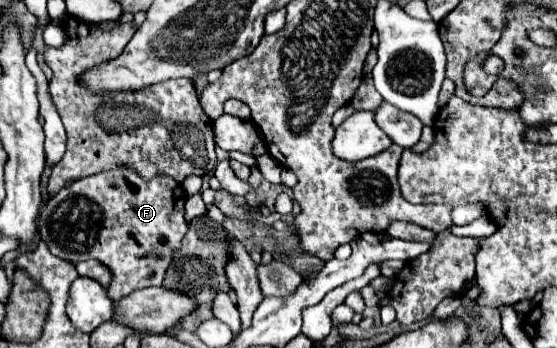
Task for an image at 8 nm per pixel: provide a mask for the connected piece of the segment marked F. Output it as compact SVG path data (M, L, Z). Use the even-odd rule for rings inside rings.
M119 166L115 170L79 178L73 184L59 190L47 202L47 206L41 208L41 214L37 218L39 234L47 242L49 250L59 258L71 262L99 258L99 262L109 266L113 272L113 282L111 286L107 286L107 294L113 300L131 294L133 290L139 288L161 286L165 270L169 268L169 262L173 258L173 250L177 248L177 242L181 242L181 238L187 232L187 220L183 210L185 198L187 194L181 188L181 184L165 174L157 174L147 180L135 168Z

